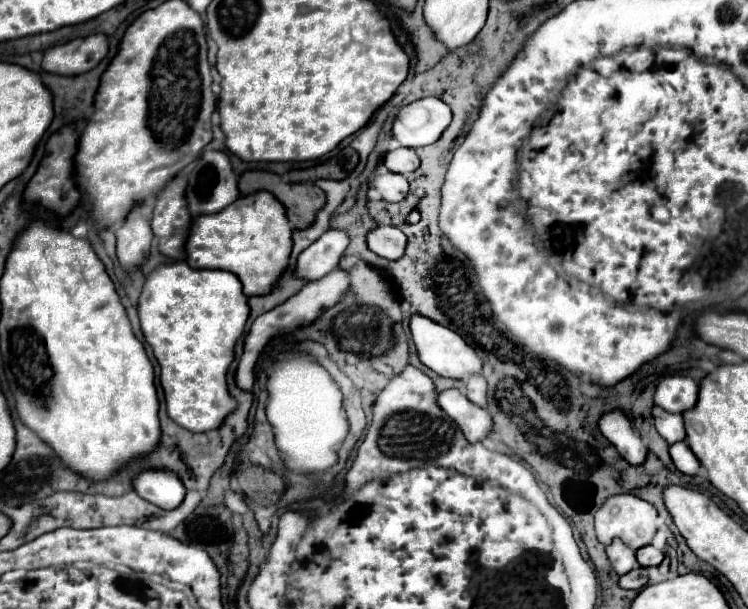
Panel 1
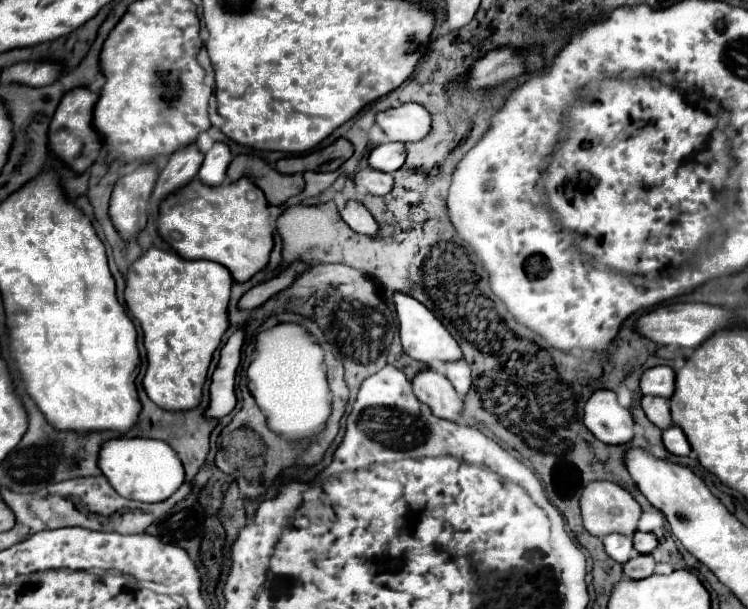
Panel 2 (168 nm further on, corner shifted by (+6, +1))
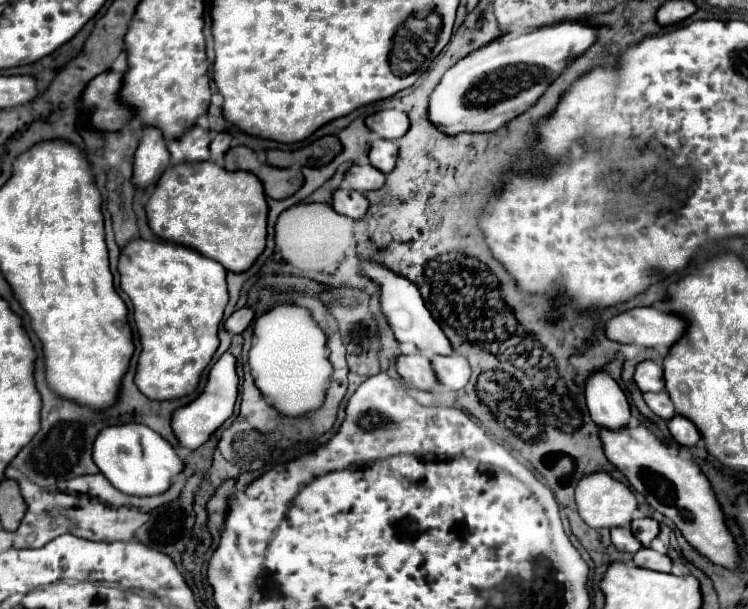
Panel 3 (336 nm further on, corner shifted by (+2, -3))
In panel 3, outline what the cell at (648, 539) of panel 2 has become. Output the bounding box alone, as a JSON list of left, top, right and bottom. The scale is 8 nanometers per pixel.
[631,519,659,547]

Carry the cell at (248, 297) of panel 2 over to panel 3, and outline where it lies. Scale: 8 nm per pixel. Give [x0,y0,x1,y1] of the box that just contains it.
[225,307,255,333]

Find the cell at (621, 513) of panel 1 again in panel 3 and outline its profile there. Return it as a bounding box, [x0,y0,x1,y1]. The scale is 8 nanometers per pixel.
[575,471,637,529]

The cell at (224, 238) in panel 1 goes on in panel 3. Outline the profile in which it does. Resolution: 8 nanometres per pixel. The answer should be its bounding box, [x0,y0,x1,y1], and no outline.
[145,161,267,273]

